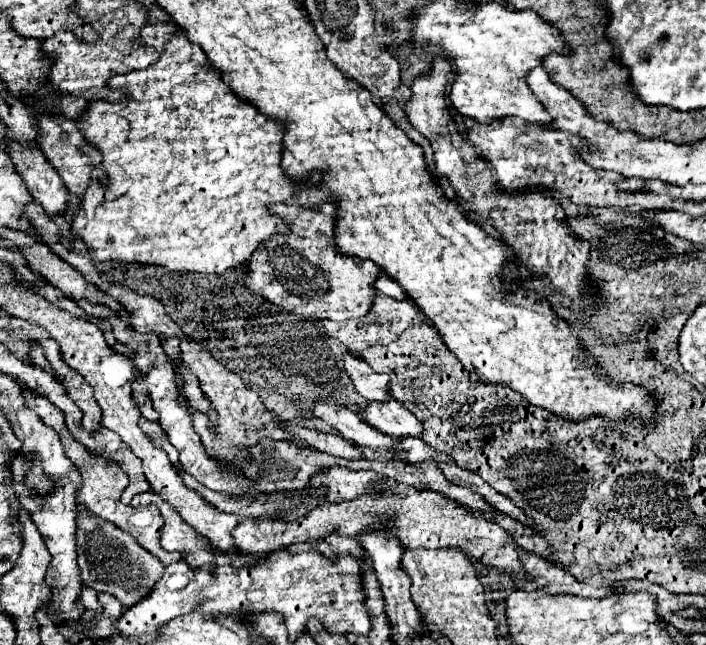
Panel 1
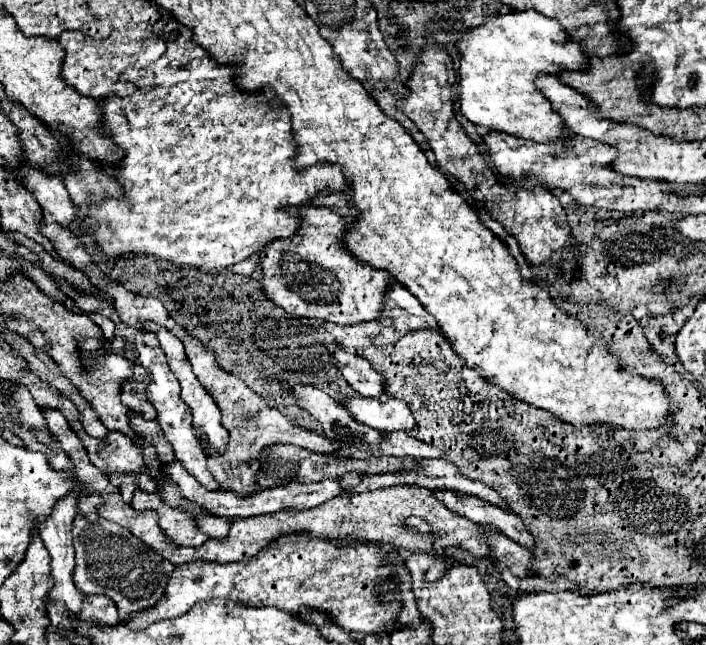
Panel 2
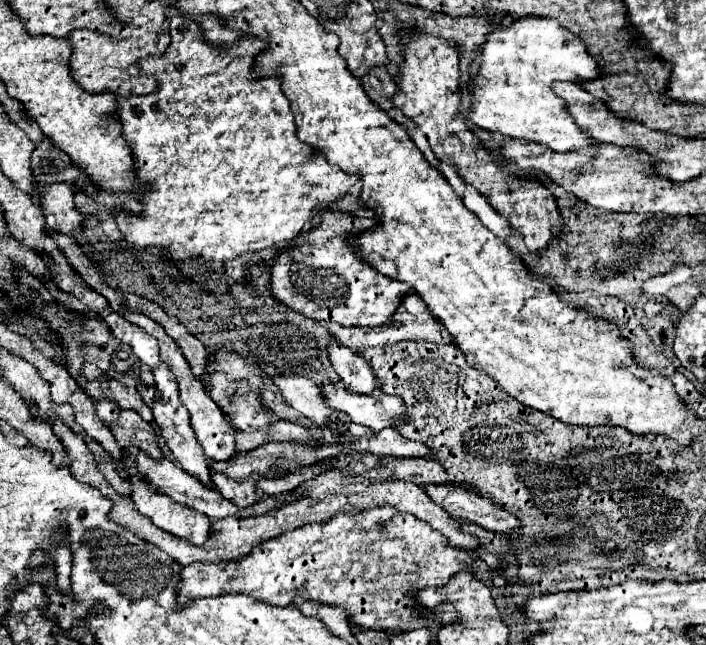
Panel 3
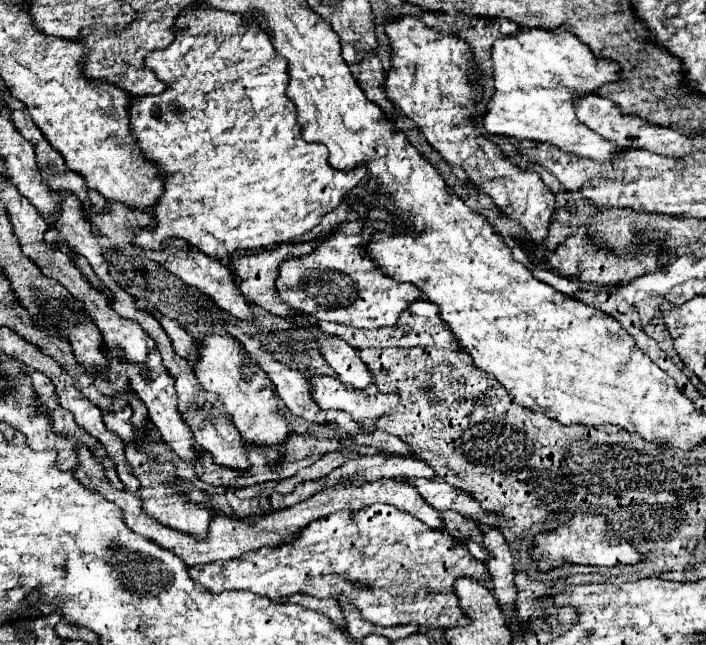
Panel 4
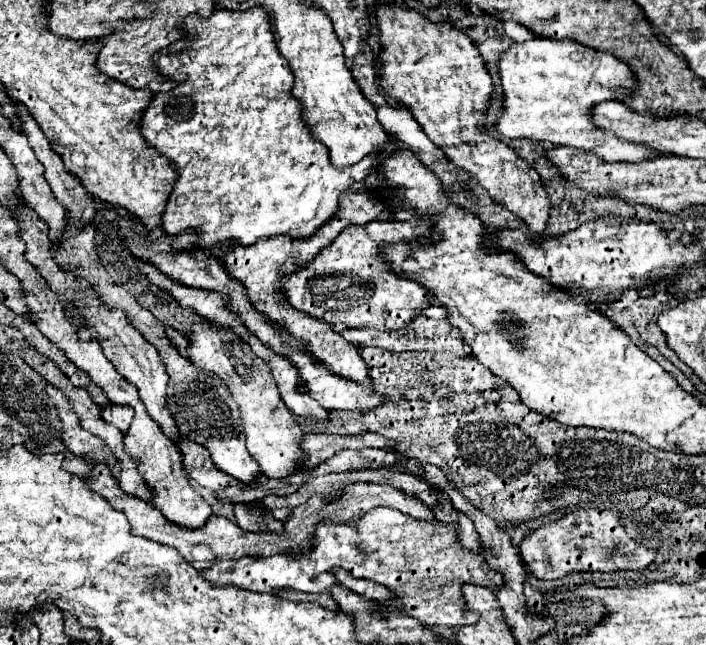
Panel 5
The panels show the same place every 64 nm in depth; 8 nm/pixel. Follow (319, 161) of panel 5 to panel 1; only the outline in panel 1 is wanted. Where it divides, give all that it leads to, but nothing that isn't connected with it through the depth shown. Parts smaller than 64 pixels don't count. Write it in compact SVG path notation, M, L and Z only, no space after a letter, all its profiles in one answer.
M171 20L169 23L158 23L146 25L141 31L141 41L146 46L154 48L164 48L160 60L144 70L132 70L126 74L116 74L110 76L108 88L110 90L124 90L124 100L116 104L108 102L94 102L88 104L88 108L74 120L78 130L82 132L84 140L100 150L102 154L102 168L108 174L108 182L100 180L90 180L84 196L80 198L80 210L74 214L74 222L70 226L70 234L80 238L92 252L94 258L100 262L106 260L116 260L116 262L138 262L138 264L154 264L154 266L164 266L168 270L188 270L188 272L204 272L204 274L222 274L228 268L236 268L242 262L250 258L250 254L256 250L256 246L264 240L268 240L272 234L286 234L288 224L284 224L280 218L272 216L266 206L272 202L288 202L294 186L298 188L300 184L292 182L280 168L280 154L282 154L282 134L284 128L272 120L266 118L264 114L258 114L252 104L240 100L234 96L234 92L220 80L218 70L214 70L206 58L206 54L200 50L200 46L192 44L186 40L186 35L182 28Z

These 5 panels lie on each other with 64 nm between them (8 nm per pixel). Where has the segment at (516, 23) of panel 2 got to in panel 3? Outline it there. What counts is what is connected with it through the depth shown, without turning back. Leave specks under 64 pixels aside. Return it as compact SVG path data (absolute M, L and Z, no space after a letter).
M524 16L508 26L496 24L494 30L484 36L470 64L472 102L466 116L484 130L532 140L558 152L582 150L588 156L596 156L590 148L592 138L572 124L574 120L564 110L564 102L554 96L550 86L554 80L592 80L598 74L598 64L586 52L582 40L552 18Z

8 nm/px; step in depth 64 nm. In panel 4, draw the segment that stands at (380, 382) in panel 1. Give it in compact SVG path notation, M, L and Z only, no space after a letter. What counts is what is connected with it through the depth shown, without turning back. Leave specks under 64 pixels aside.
M318 334L318 342L320 342L320 352L324 354L332 370L338 374L342 384L354 390L368 390L372 386L372 374L360 360L358 350L350 348L344 340L336 336Z

